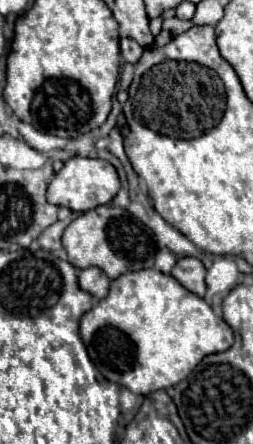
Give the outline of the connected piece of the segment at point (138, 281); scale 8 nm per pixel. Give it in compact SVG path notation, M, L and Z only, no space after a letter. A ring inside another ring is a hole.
M143 269L111 281L109 295L81 317L81 339L105 379L137 395L149 395L183 381L203 357L227 351L233 331L175 277Z

